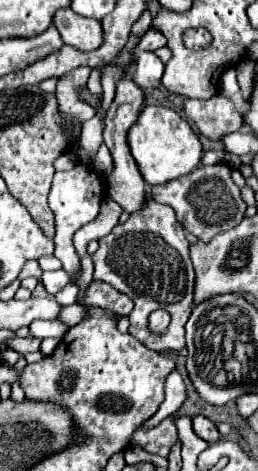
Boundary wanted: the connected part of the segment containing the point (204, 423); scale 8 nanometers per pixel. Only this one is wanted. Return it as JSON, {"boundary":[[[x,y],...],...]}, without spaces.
{"boundary":[[[196,415],[196,417],[192,419],[192,423],[194,423],[196,435],[200,435],[204,441],[208,441],[208,443],[220,441],[220,433],[218,433],[218,429],[216,429],[216,437],[214,437],[214,423],[212,423],[208,417]]]}

